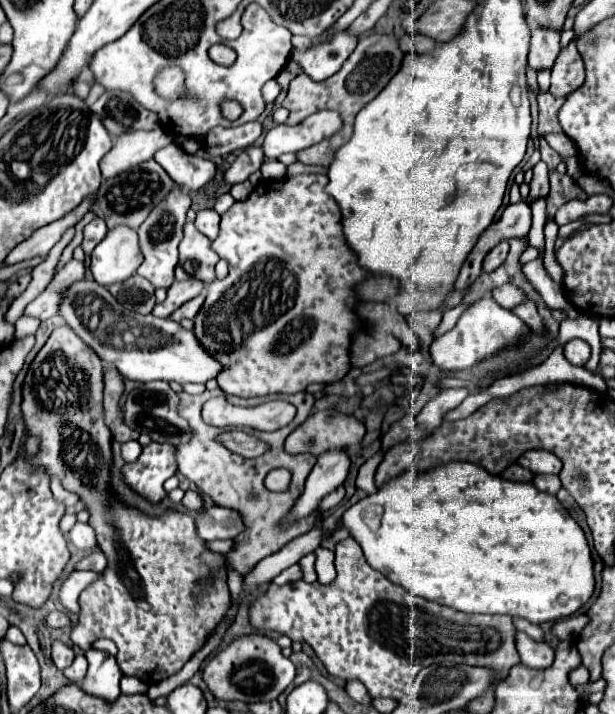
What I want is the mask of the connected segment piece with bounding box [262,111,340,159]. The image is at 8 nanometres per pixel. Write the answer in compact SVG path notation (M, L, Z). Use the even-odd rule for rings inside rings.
M318 111L310 117L306 117L302 123L290 127L290 125L276 125L274 129L270 129L264 137L264 143L262 143L262 151L268 159L278 159L282 153L298 153L306 147L312 147L316 143L320 143L322 139L334 135L334 131L338 131L340 127L340 115L334 113L334 111Z

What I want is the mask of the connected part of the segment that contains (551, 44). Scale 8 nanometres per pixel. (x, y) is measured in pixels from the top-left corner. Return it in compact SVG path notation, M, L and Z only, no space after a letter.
M534 27L528 51L528 65L538 69L552 67L560 53L560 31L548 27Z

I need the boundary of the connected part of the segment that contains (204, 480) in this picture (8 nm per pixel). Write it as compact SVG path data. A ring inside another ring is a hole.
M204 391L200 395L188 395L188 393L178 393L180 397L180 403L178 403L178 415L182 419L188 421L190 429L192 429L192 437L188 443L180 443L176 445L176 461L178 461L178 471L188 477L192 483L198 485L198 489L208 495L216 505L220 507L228 507L228 509L234 509L236 513L240 513L242 517L242 533L238 533L232 541L234 541L234 547L232 551L228 551L224 555L226 559L226 573L232 569L236 571L238 575L246 575L250 569L256 567L256 563L272 553L276 553L278 549L282 549L290 539L302 535L302 533L308 533L312 527L314 527L314 517L310 519L302 519L302 523L296 523L296 525L290 525L286 529L278 529L278 523L280 519L288 513L288 509L294 505L294 501L298 499L298 493L302 493L302 487L304 487L304 481L308 477L308 473L312 471L314 467L314 455L288 455L284 451L284 439L300 425L308 419L310 411L312 411L312 405L314 405L314 395L310 393L294 393L294 395L276 395L274 399L284 399L288 403L292 403L298 413L294 417L294 421L278 431L272 431L272 433L264 433L264 431L256 431L256 429L250 429L250 427L212 427L212 425L206 425L202 421L202 405L210 399L210 397L218 397L222 395L222 391ZM230 429L244 429L246 433L252 433L256 437L260 437L262 441L270 443L270 451L266 453L266 459L242 459L240 455L228 451L224 445L220 445L216 441L216 437L224 431L230 431ZM276 467L286 467L292 471L292 483L288 487L288 491L284 493L270 493L266 487L264 487L264 477L270 469L276 469Z

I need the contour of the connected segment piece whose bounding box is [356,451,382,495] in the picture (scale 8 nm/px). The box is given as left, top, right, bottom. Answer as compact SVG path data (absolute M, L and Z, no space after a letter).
M378 451L374 457L370 457L362 467L360 467L360 473L358 473L358 479L356 479L356 487L360 491L364 491L366 495L374 495L378 489L374 485L374 475L376 475L376 469L382 461L382 451Z

